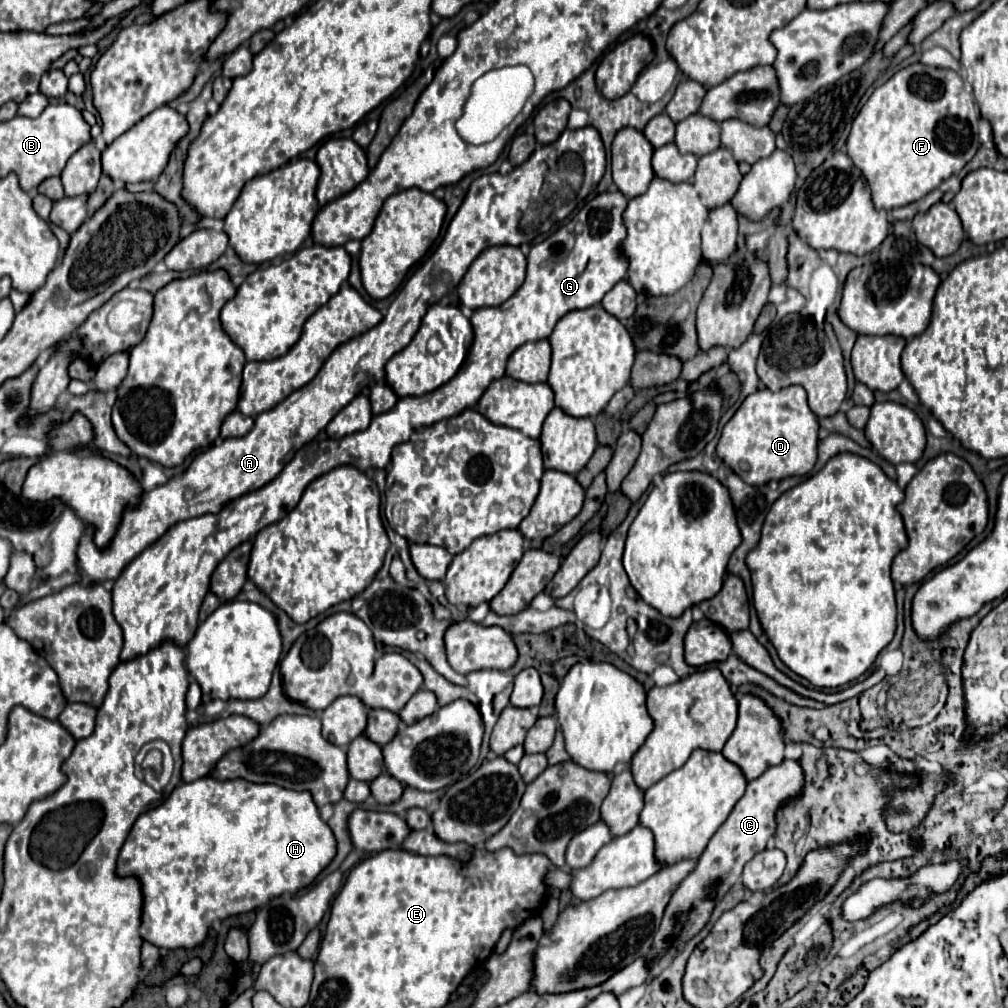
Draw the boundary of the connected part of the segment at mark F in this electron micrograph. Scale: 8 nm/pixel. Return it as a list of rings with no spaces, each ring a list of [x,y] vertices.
[[[922,63],[908,65],[894,73],[884,85],[874,89],[870,99],[852,121],[846,141],[847,155],[866,177],[876,209],[892,211],[922,199],[936,189],[944,179],[958,175],[958,171],[978,151],[978,109],[974,105],[972,89],[952,69],[928,67]]]

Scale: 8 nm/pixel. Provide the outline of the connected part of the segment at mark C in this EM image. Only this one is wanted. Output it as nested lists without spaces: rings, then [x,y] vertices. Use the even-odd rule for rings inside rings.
[[[782,761],[776,767],[770,767],[758,779],[746,785],[746,793],[740,797],[728,819],[720,825],[720,829],[708,841],[704,853],[698,857],[694,871],[678,885],[670,903],[666,905],[660,929],[654,937],[654,943],[646,955],[648,969],[660,965],[672,953],[678,951],[680,945],[690,941],[698,931],[702,931],[718,905],[724,893],[738,881],[744,865],[760,851],[766,849],[766,841],[772,837],[776,829],[776,807],[790,799],[792,795],[800,795],[800,787],[804,785],[804,771],[800,771],[798,761]],[[712,887],[716,887],[716,895],[712,897]]]

